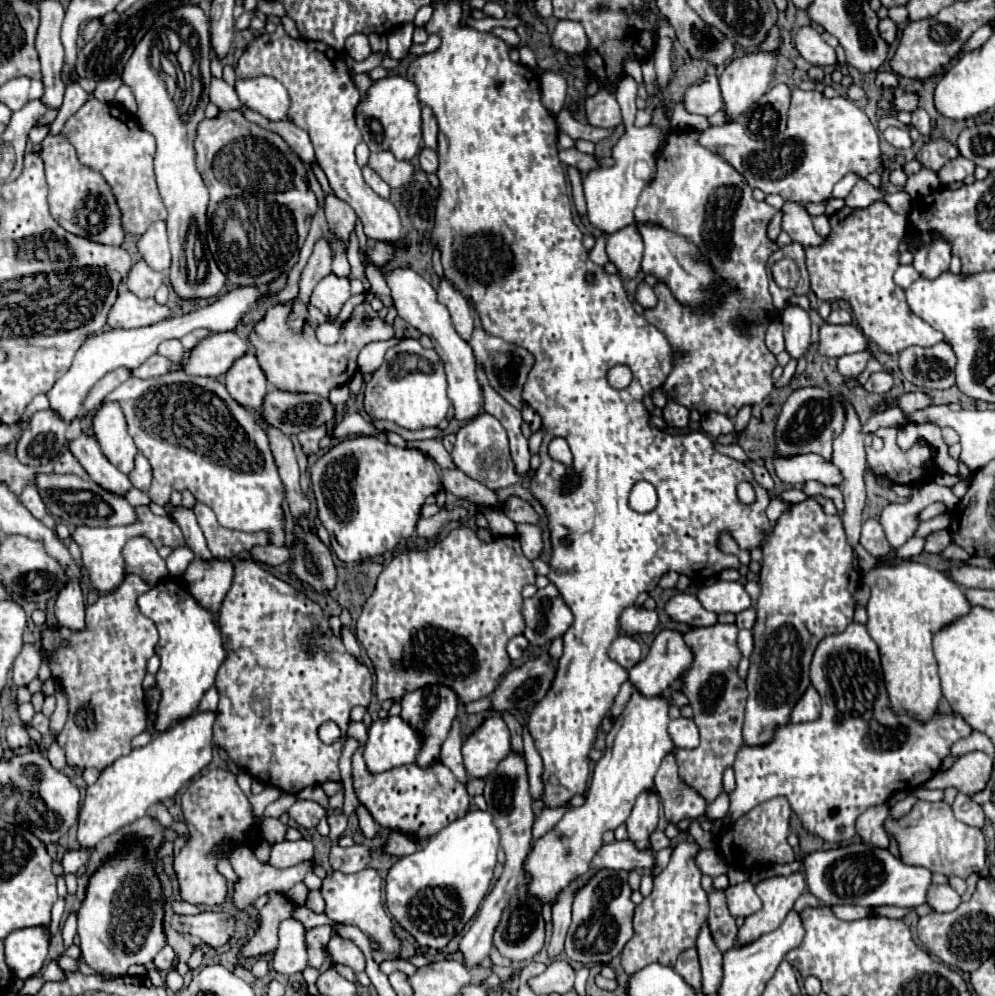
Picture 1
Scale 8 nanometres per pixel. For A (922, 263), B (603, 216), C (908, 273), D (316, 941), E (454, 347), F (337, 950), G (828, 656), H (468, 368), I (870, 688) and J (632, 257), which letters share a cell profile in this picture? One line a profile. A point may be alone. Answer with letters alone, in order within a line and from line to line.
A
B
C
D
E H
F
G I
J

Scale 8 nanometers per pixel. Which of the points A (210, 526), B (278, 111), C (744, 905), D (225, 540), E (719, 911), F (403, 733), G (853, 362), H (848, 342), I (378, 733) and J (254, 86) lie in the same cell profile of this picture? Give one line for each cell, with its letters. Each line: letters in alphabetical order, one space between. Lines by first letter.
A D
B J
C
E
F I
G
H

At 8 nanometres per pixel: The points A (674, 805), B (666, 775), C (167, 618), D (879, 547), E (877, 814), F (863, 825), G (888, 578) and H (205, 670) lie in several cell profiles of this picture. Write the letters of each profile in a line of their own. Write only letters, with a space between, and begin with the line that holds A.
A B
C H
D
E F
G

